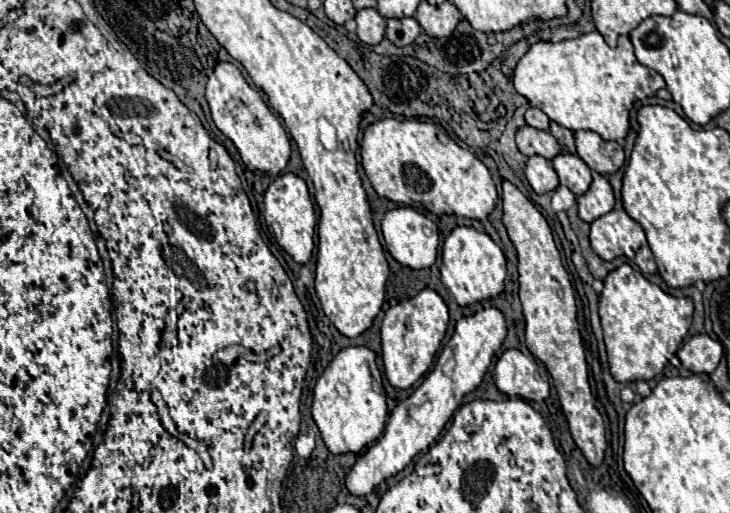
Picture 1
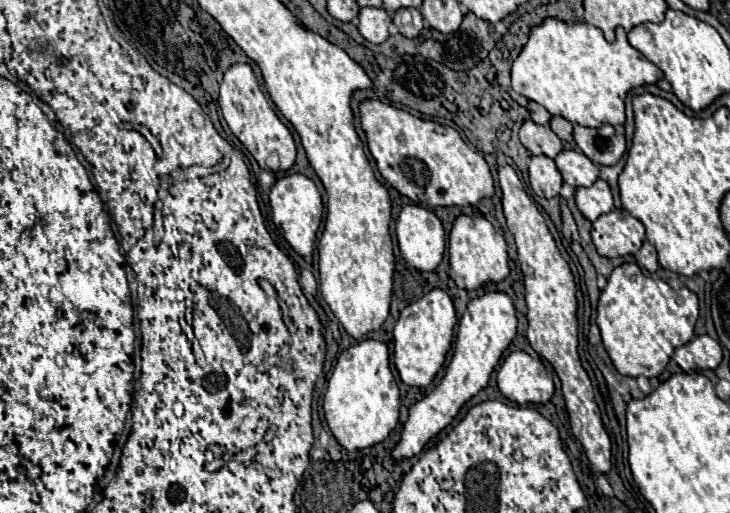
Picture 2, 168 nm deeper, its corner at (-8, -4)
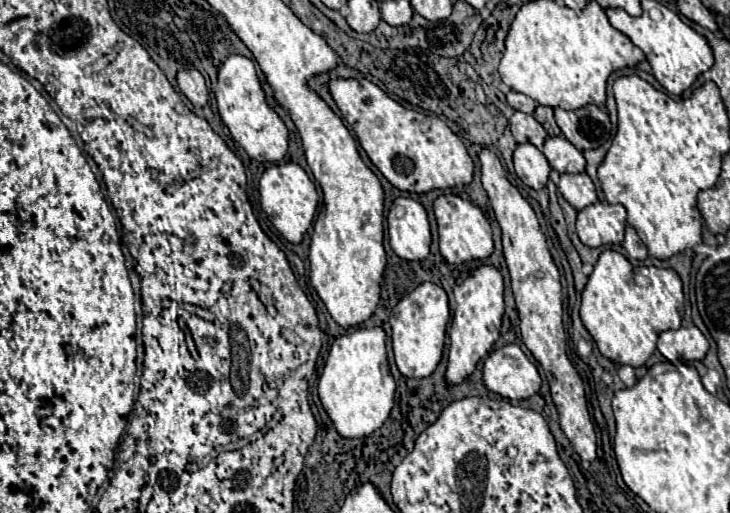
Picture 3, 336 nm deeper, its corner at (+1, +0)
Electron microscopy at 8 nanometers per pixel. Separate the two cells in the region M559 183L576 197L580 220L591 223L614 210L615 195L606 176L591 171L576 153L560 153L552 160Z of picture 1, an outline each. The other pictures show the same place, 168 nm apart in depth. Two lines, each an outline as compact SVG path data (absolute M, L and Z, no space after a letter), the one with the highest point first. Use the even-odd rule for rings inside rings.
M560 153L552 160L552 166L557 172L559 183L569 188L576 196L585 194L592 182L592 171L576 153Z
M592 171L592 182L589 190L581 196L576 196L579 219L588 223L614 210L615 203L615 195L609 180L606 176L594 171Z

